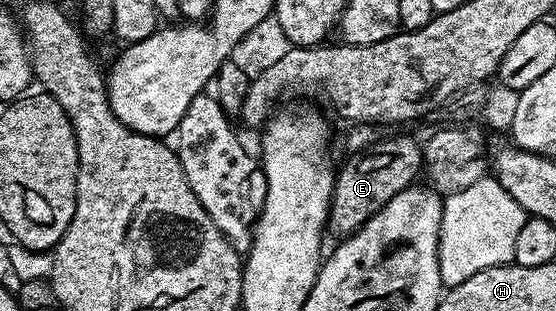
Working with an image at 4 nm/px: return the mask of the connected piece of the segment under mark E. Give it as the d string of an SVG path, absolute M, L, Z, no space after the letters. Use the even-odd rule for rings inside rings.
M409 134L374 141L371 148L356 156L349 156L345 167L338 169L333 183L333 199L329 202L328 229L337 236L353 234L367 219L375 216L399 192L418 181L423 170L423 146Z

